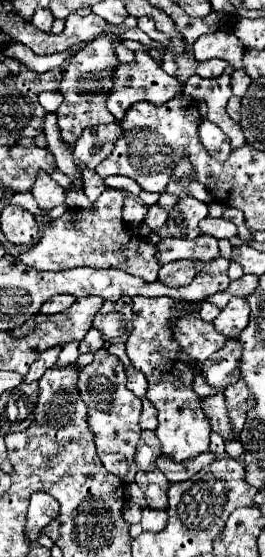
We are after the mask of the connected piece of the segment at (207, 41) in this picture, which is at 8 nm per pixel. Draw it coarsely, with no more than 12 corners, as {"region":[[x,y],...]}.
{"region":[[232,31],[202,35],[196,61],[222,59],[242,67],[244,45]]}

